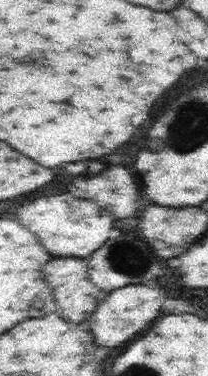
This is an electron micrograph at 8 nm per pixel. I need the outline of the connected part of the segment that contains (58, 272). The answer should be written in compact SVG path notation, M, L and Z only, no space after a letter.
M77 256L51 257L43 265L43 273L45 273L45 279L49 281L49 285L53 289L57 311L65 319L71 319L71 321L83 321L85 319L85 323L87 323L97 304L107 295L107 292L90 280L86 258Z

